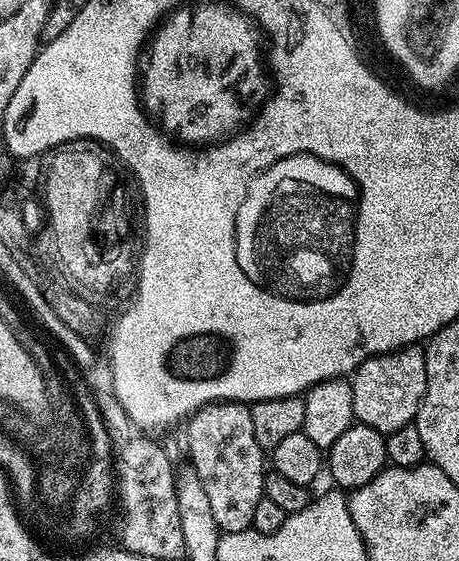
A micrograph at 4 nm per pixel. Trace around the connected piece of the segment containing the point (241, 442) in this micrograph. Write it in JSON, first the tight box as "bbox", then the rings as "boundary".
{"bbox":[184,402,268,534],"boundary":[[[213,402],[201,406],[196,413],[190,415],[184,429],[186,429],[186,446],[190,449],[189,465],[193,467],[200,484],[203,485],[205,495],[208,496],[209,507],[212,508],[213,519],[219,531],[231,534],[251,529],[256,504],[260,504],[260,500],[264,497],[268,462],[264,457],[262,446],[256,444],[250,406],[245,402]]]}

